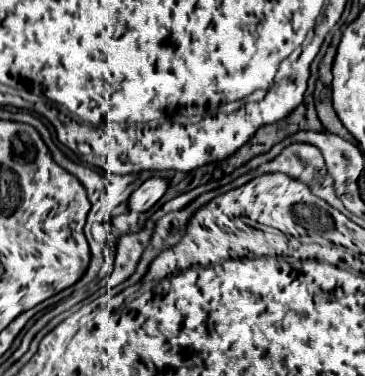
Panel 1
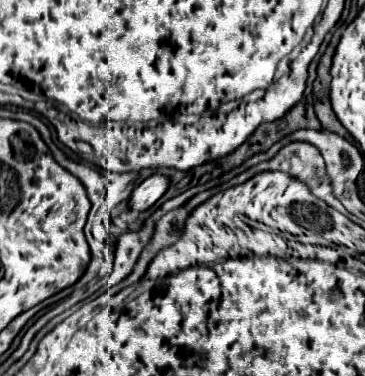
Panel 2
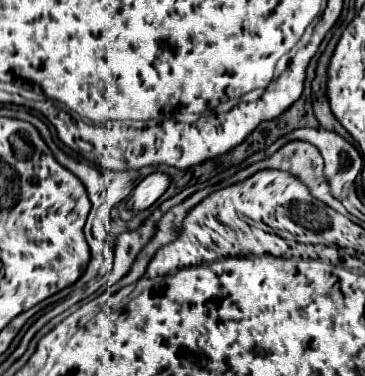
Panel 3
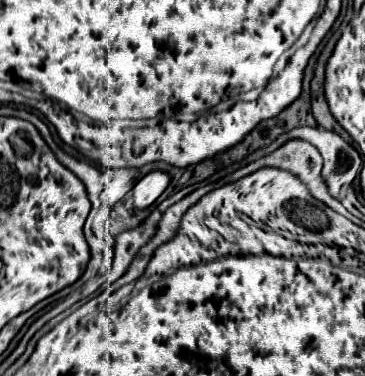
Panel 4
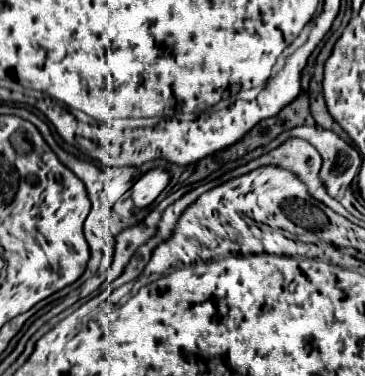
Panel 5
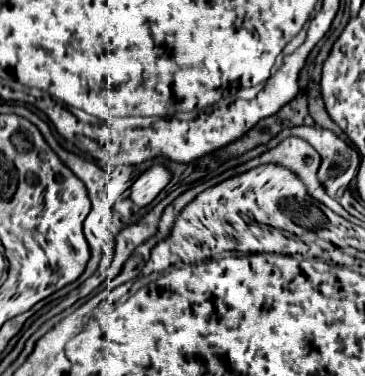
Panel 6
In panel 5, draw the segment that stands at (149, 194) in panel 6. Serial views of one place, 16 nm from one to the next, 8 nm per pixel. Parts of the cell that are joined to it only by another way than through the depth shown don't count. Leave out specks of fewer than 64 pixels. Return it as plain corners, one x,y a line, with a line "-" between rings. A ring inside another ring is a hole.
156,166
152,170
148,170
146,174
142,174
134,186
132,186
132,202
138,206
138,208
146,208
148,204
152,204
158,194
168,186
170,182
170,174
168,170

